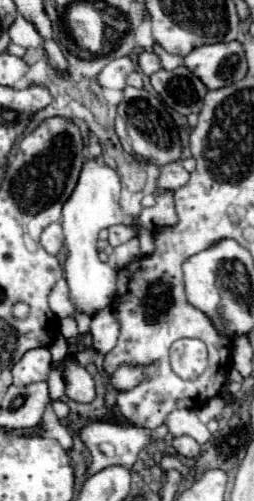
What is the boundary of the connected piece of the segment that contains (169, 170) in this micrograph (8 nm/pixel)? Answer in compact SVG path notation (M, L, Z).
M177 160L173 164L161 166L157 188L159 190L173 190L175 192L183 184L187 184L187 180L189 180L189 172L185 172L185 168L181 166L181 160Z

